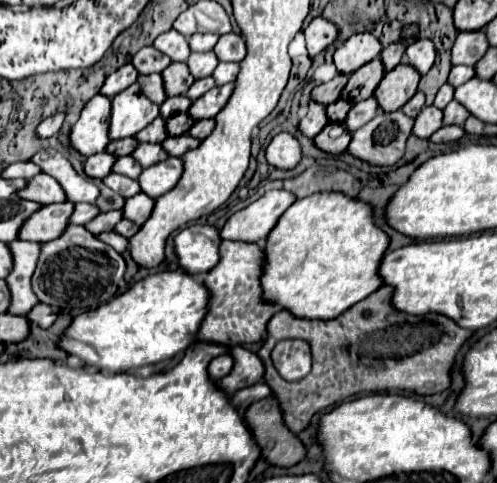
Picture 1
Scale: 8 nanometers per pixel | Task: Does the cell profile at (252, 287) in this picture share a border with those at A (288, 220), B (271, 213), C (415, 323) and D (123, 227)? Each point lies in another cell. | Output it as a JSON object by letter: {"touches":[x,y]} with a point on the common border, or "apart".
{"A":{"touches":[261,278]},"B":{"touches":[243,241]},"C":{"touches":[267,324]},"D":"apart"}

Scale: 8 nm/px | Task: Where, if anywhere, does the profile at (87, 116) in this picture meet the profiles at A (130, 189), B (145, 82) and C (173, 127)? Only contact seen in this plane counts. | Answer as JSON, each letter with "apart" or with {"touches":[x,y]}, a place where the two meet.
{"A":"apart","B":"apart","C":"apart"}

